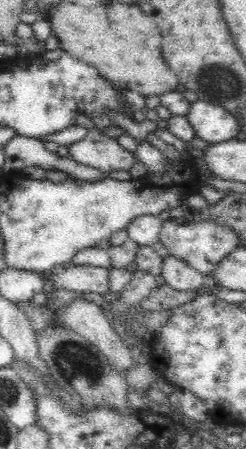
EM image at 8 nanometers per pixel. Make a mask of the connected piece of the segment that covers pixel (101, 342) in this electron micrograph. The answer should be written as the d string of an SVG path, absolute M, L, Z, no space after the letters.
M78 297L68 304L61 306L55 312L55 315L56 321L60 325L81 334L85 339L89 340L89 343L95 345L105 357L108 357L109 363L114 367L115 371L125 374L129 369L138 365L137 359L129 349L129 346L120 338L119 329L105 317L105 314L96 303L83 299L83 297Z

